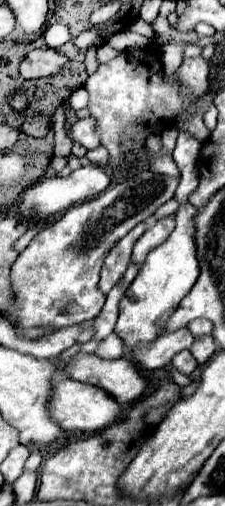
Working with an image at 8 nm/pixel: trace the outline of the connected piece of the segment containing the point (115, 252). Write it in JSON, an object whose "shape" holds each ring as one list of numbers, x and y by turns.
{"shape":[[140,223,138,227,134,227,134,231,130,231,130,235,126,235,126,239,120,239,120,243,110,249,100,273,100,283,98,283,102,293,108,293,114,287,114,283,122,279,132,257,132,247,142,237,144,231,146,231,146,223]]}

